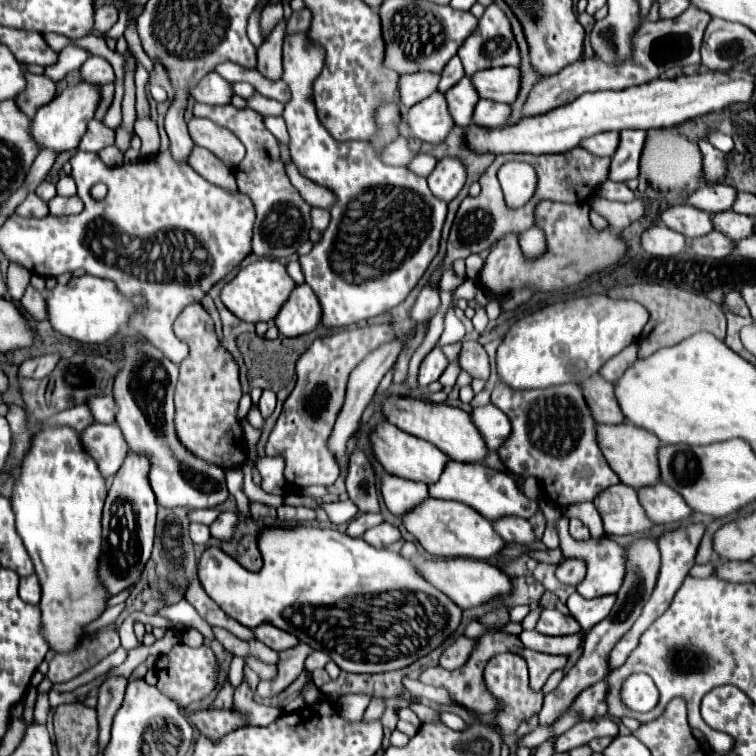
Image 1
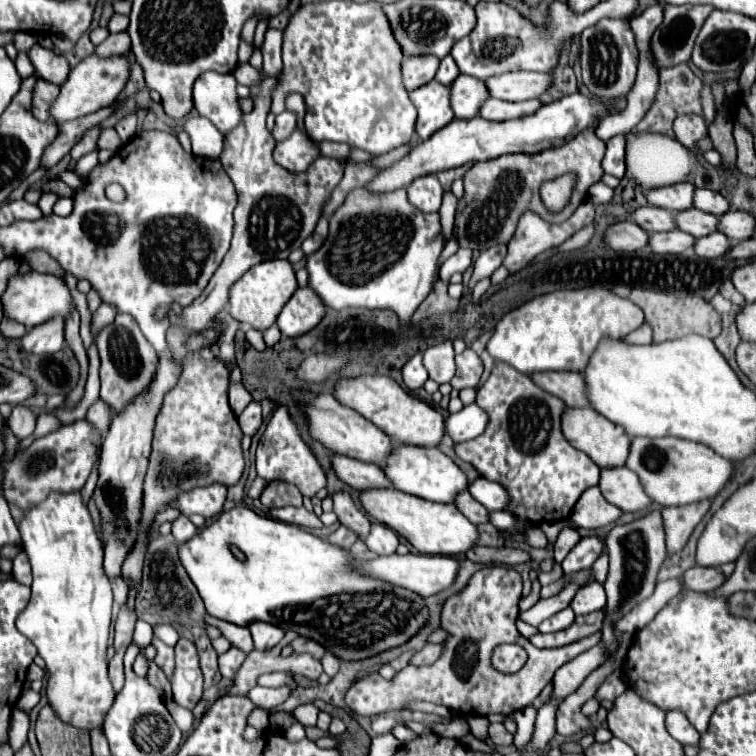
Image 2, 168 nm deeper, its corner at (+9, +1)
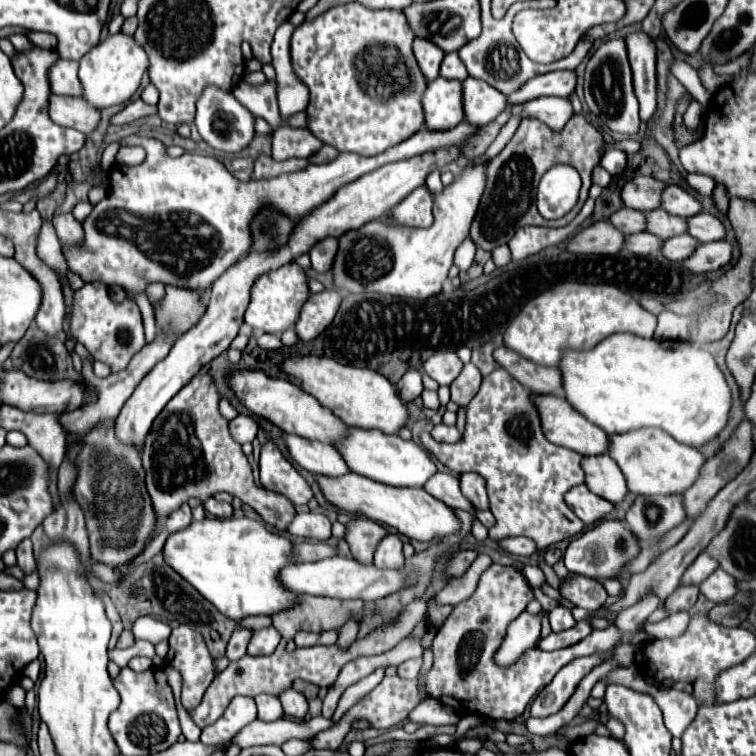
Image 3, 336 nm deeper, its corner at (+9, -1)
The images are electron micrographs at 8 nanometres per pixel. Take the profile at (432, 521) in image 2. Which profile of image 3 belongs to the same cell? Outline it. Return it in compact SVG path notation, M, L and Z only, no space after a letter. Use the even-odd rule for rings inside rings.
M345 474L343 478L319 478L319 486L325 494L325 498L339 506L341 510L353 514L353 516L365 516L369 520L375 520L383 526L389 526L409 540L425 542L429 544L431 540L439 540L451 534L457 534L461 530L461 520L457 514L443 504L441 500L433 498L427 494L423 488L393 488L393 486L383 486L367 476L361 474Z

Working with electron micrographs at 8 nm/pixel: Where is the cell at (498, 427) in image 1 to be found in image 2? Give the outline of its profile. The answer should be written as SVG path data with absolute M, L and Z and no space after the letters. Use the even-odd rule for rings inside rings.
M471 404L465 406L461 412L451 414L445 420L445 432L451 436L453 442L465 442L465 440L473 440L479 436L479 432L483 432L487 426L487 414Z

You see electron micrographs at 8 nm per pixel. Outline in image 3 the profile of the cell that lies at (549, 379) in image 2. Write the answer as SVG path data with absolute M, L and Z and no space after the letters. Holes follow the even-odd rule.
M497 348L493 352L499 366L503 366L517 382L527 386L533 394L561 394L561 374L559 370L551 370L547 366L529 366L523 362L519 354L511 354L511 350Z

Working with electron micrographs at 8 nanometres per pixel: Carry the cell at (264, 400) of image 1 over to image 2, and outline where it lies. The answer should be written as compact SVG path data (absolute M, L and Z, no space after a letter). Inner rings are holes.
M251 402L251 404L237 416L237 420L239 420L239 426L241 426L243 434L245 434L245 436L253 436L253 434L259 430L259 426L261 426L261 404L259 404L259 402Z

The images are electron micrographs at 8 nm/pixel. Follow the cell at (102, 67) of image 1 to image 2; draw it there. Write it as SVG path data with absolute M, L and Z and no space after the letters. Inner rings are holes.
M127 30L117 32L117 34L109 34L109 38L95 48L95 54L99 56L113 56L113 54L125 54L131 48L131 40Z

